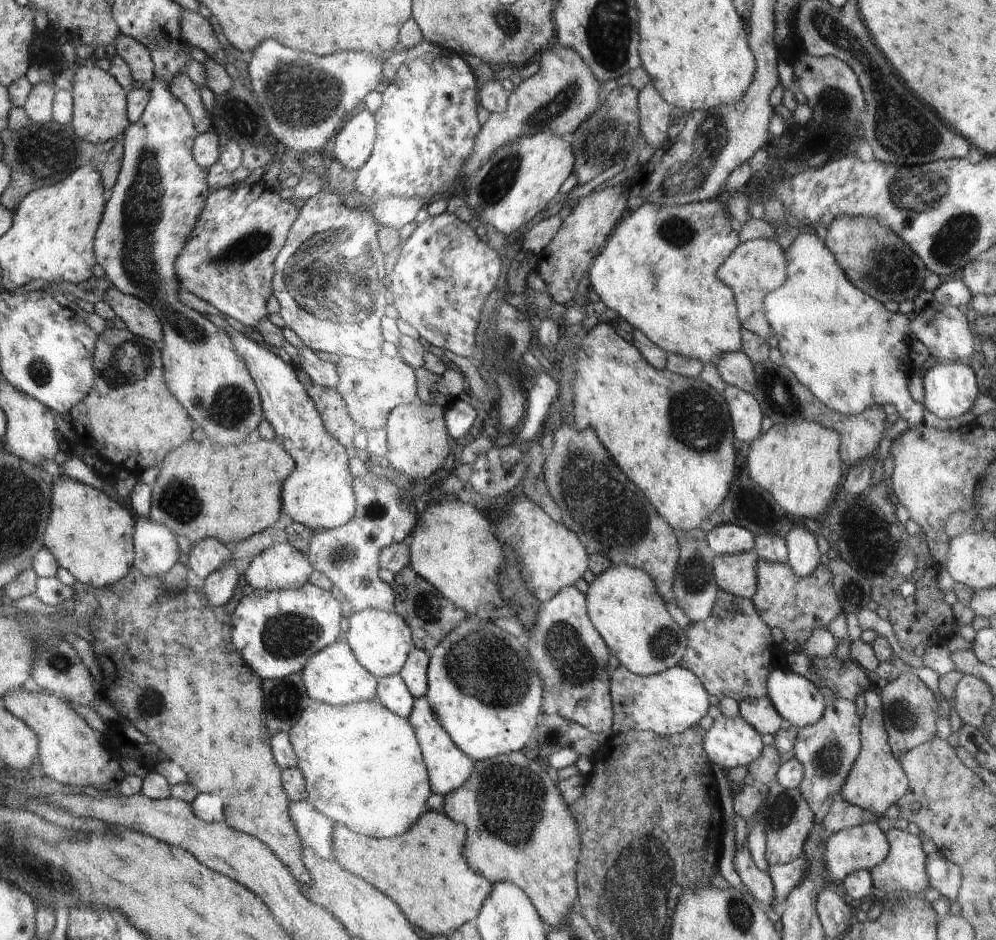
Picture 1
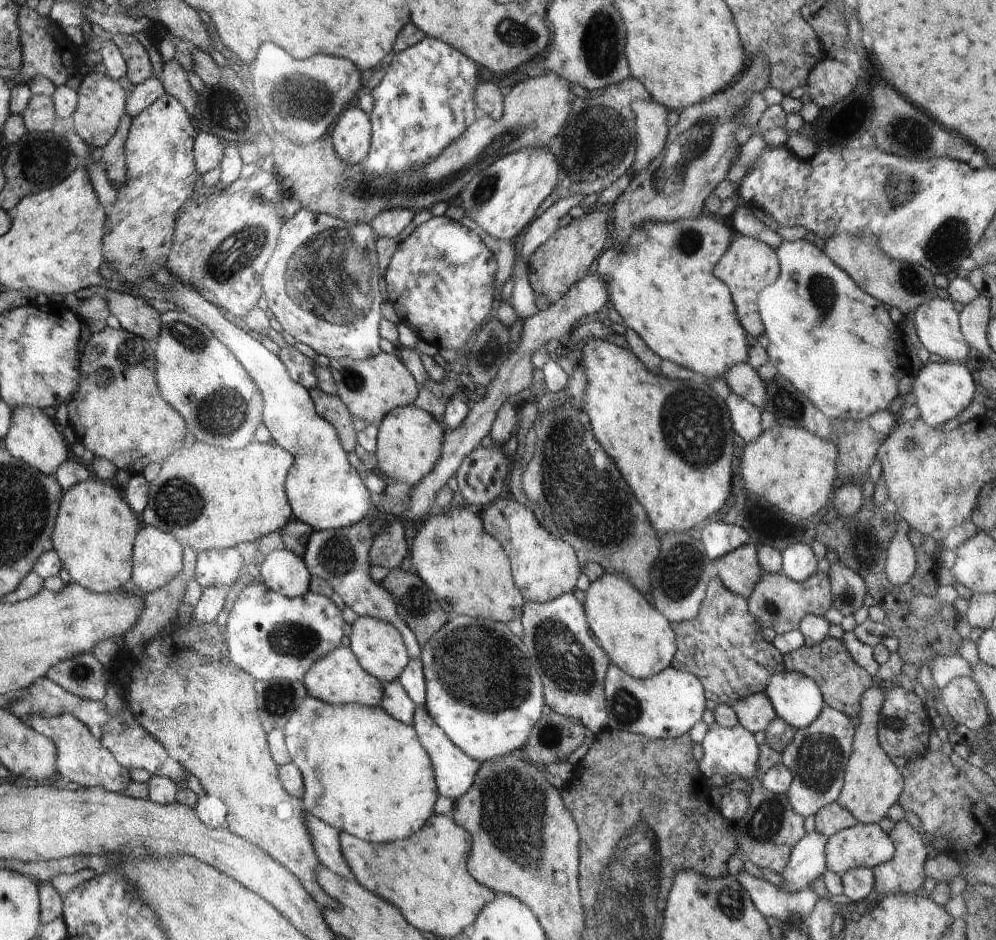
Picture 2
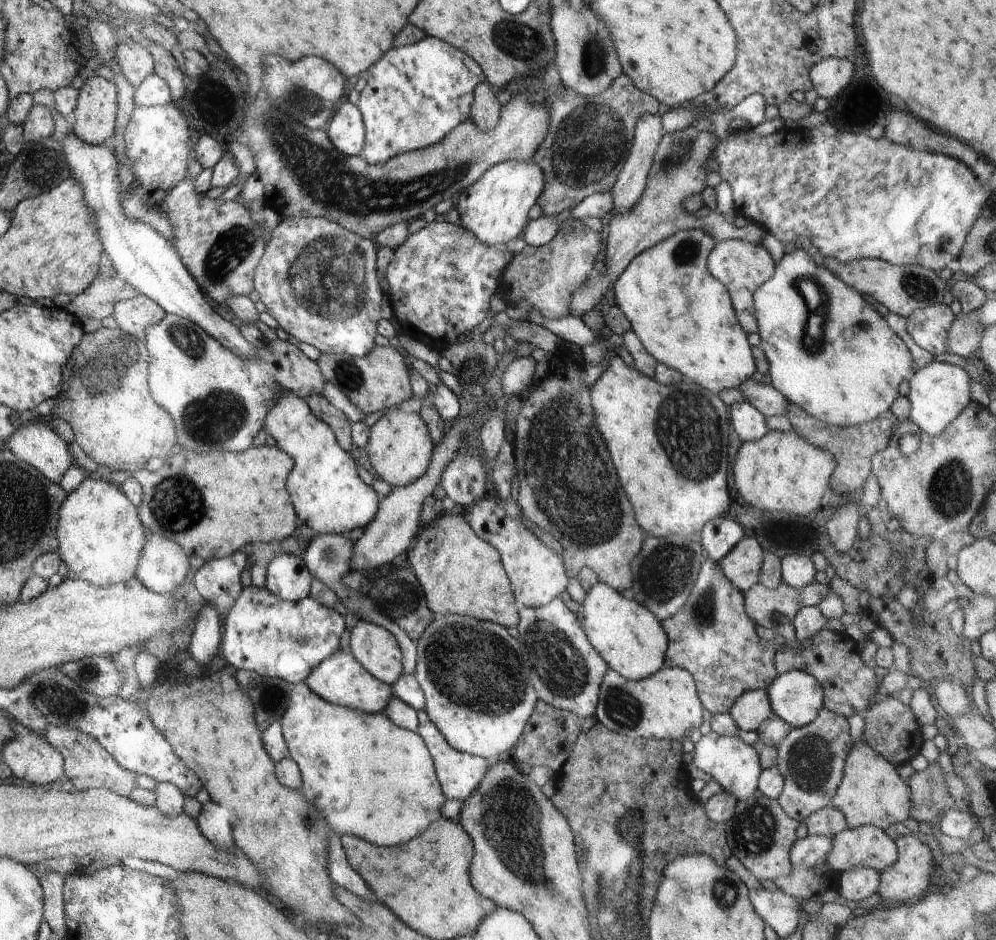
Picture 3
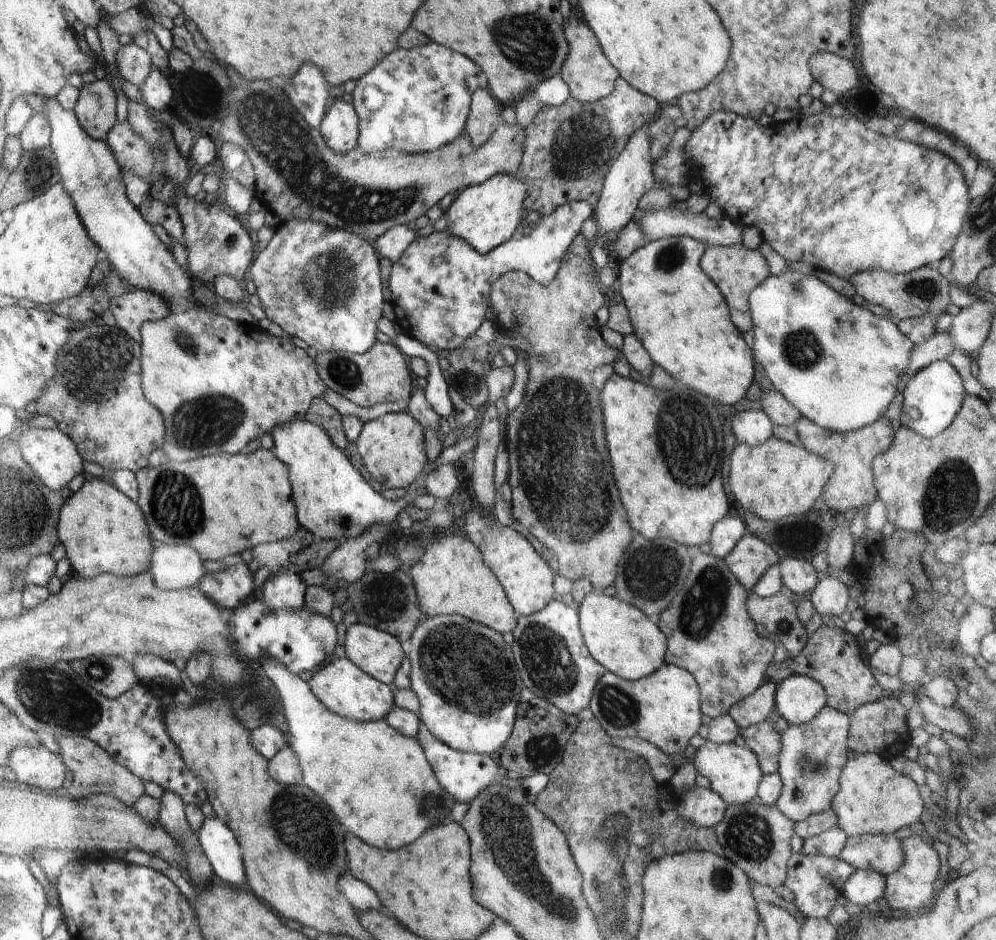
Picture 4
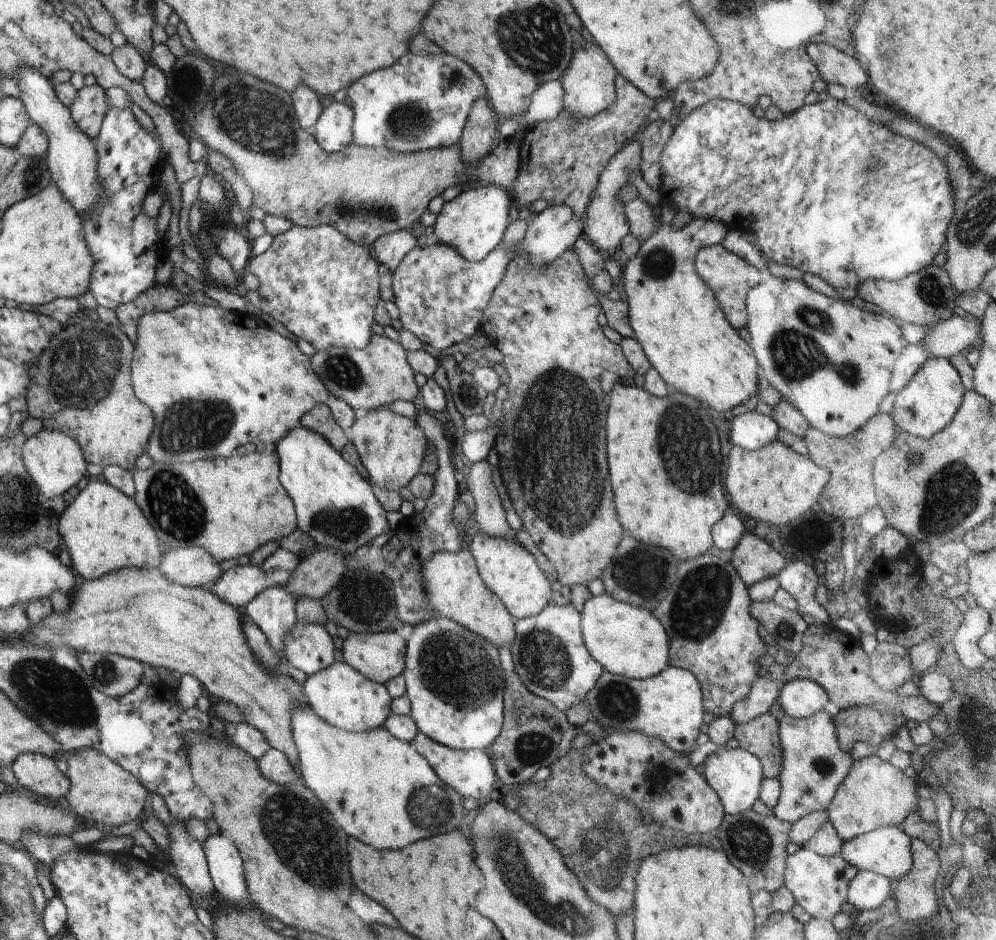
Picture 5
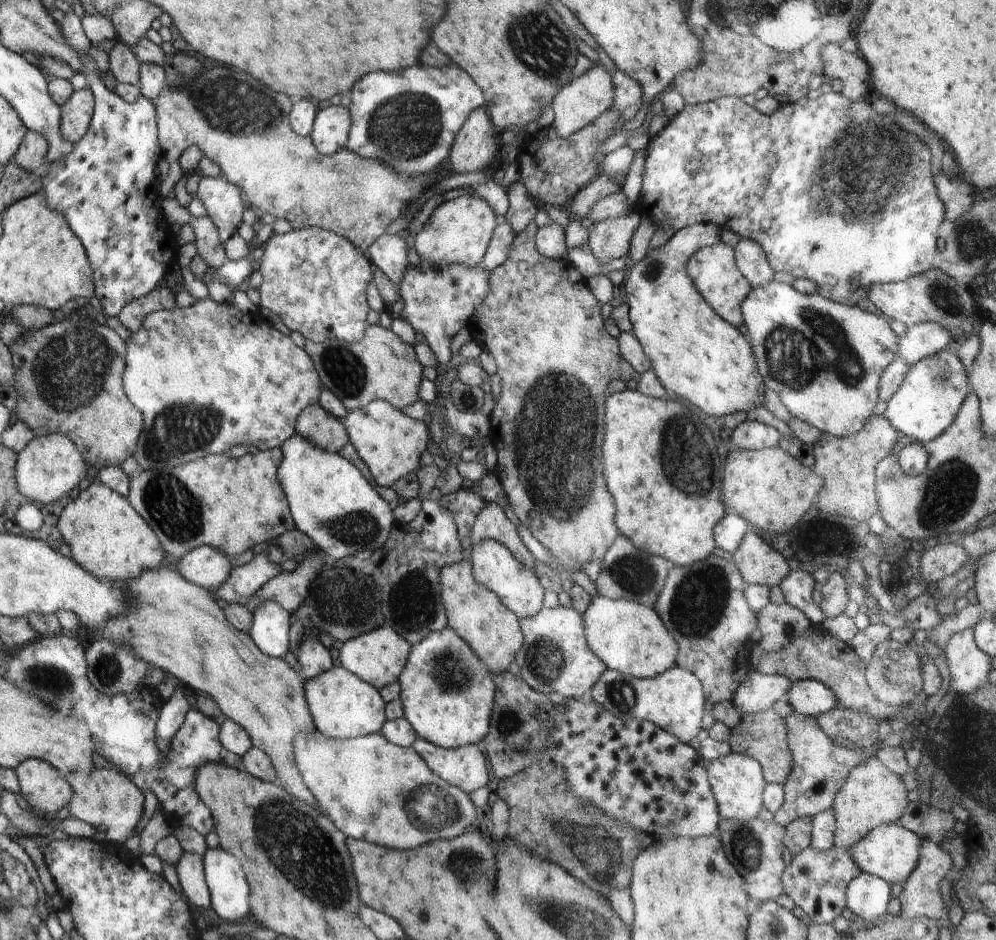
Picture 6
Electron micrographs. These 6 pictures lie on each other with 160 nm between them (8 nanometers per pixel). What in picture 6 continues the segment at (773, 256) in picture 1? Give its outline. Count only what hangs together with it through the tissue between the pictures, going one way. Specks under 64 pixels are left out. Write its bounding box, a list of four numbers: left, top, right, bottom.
[687,242,752,328]

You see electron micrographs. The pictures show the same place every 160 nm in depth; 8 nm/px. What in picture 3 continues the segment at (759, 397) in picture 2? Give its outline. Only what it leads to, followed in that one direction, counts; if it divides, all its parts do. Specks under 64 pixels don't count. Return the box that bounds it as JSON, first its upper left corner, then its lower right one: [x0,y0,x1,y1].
[739,378,788,418]

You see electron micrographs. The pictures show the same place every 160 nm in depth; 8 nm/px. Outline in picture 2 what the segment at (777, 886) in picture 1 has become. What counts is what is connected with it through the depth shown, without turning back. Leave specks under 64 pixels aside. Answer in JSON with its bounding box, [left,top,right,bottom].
[781,831,827,893]

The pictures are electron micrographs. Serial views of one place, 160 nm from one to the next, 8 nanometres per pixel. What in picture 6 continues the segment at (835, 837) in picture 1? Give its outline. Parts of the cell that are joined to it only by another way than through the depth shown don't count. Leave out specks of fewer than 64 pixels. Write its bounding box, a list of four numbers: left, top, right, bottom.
[849,822,921,886]

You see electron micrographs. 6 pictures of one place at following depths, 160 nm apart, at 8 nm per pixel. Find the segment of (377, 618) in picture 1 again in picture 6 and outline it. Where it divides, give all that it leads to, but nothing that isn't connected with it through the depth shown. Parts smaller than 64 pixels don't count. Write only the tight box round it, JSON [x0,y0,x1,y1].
[340,628,411,689]

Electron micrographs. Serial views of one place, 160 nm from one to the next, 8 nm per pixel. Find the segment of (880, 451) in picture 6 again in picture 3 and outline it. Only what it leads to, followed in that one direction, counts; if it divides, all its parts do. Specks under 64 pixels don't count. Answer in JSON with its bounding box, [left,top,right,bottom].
[786,401,898,499]

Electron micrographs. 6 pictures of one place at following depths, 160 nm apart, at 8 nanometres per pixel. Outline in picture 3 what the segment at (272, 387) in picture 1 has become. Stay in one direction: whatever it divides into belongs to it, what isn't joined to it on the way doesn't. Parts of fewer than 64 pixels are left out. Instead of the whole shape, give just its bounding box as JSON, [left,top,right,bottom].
[61,132,378,535]

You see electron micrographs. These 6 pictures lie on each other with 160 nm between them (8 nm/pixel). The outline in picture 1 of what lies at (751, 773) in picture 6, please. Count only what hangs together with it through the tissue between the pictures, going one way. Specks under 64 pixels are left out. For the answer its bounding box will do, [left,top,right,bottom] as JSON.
[703,715,763,771]

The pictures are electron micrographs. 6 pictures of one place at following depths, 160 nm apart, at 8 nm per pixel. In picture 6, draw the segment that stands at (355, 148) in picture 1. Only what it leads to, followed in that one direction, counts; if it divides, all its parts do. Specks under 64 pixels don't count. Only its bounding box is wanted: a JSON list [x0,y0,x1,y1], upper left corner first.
[309,105,350,155]

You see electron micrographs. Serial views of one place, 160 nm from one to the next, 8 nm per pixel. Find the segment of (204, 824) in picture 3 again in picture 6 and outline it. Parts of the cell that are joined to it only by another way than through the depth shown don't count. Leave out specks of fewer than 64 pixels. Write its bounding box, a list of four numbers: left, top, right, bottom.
[203,846,250,922]

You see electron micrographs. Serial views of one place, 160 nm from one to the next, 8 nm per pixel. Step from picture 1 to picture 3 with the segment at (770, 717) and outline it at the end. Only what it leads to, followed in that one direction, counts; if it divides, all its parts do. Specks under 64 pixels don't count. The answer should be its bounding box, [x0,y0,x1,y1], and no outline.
[729,689,774,730]

